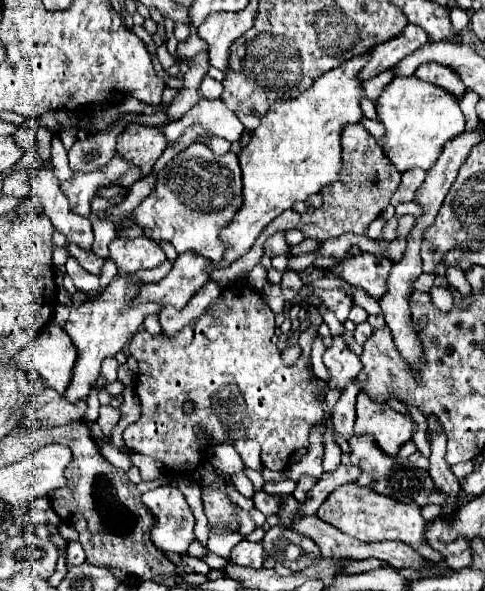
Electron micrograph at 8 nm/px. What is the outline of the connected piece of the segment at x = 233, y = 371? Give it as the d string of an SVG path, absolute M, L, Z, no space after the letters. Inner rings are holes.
M237 286L225 292L223 296L205 310L203 316L193 320L181 332L173 336L157 334L151 336L145 330L139 330L131 344L131 356L139 362L135 394L141 402L141 418L127 426L123 432L125 446L137 454L151 456L159 460L165 470L173 474L191 474L205 460L205 452L201 452L201 442L195 440L195 426L201 428L203 436L225 444L229 440L257 440L261 444L261 460L269 470L285 470L289 466L289 458L299 448L305 448L309 442L309 430L313 424L319 424L323 418L321 404L317 402L317 384L309 376L309 354L311 344L321 324L319 312L313 308L313 328L299 336L301 358L287 366L283 364L281 354L271 342L275 334L275 314L261 300L261 296L249 288ZM193 402L193 410L185 412L183 404Z

